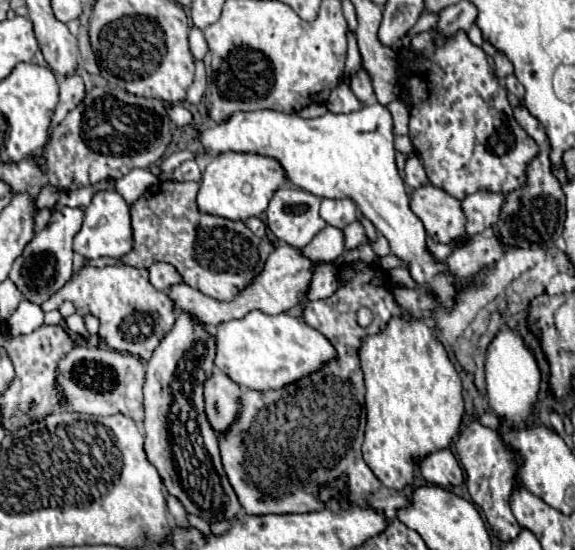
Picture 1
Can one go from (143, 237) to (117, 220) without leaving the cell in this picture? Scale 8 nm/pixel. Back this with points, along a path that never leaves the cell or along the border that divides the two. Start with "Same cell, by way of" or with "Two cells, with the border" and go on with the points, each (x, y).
Two cells, with the border (82, 259), (86, 258), (90, 260), (96, 260), (100, 257), (120, 258), (132, 250), (133, 233), (131, 226), (131, 213), (129, 204)

